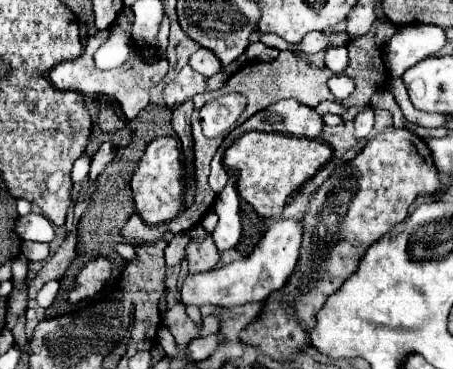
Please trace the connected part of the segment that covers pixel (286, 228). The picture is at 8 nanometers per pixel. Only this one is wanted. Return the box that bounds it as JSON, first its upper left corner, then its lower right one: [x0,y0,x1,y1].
[181,220,301,306]

